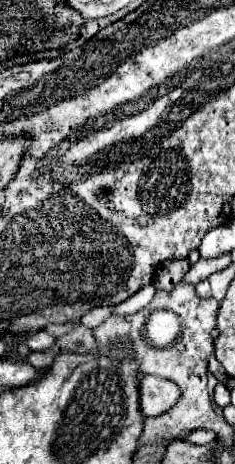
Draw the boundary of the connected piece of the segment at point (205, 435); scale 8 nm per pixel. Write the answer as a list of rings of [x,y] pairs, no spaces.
[[[190,431],[182,441],[188,441],[188,443],[194,443],[194,445],[204,445],[204,443],[210,443],[216,439],[216,433],[214,431]]]

